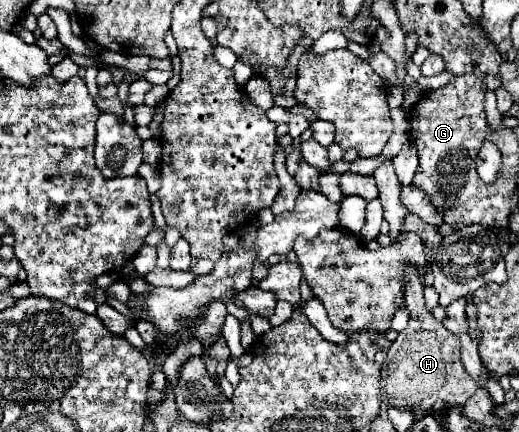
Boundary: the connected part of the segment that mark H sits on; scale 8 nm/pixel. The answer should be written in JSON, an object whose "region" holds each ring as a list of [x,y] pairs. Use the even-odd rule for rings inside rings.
{"region":[[[409,265],[405,269],[405,305],[409,309],[409,325],[393,341],[381,369],[381,401],[395,409],[419,409],[429,413],[437,399],[463,405],[475,391],[475,381],[461,363],[459,337],[447,331],[425,307],[421,273]]]}

